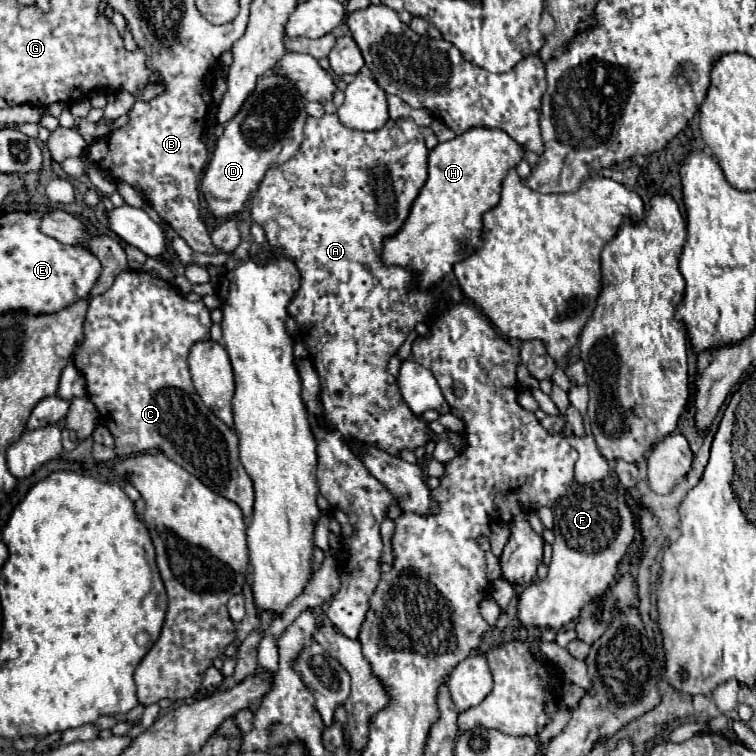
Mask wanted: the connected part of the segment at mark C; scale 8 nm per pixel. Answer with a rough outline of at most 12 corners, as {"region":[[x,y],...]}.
{"region":[[148,272],[92,298],[74,364],[118,458],[158,448],[244,518],[238,438],[190,348],[210,310]]}

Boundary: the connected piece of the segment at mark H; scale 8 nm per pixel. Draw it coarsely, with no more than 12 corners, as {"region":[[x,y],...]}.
{"region":[[504,130],[438,144],[382,260],[422,288],[482,244],[522,158]]}

